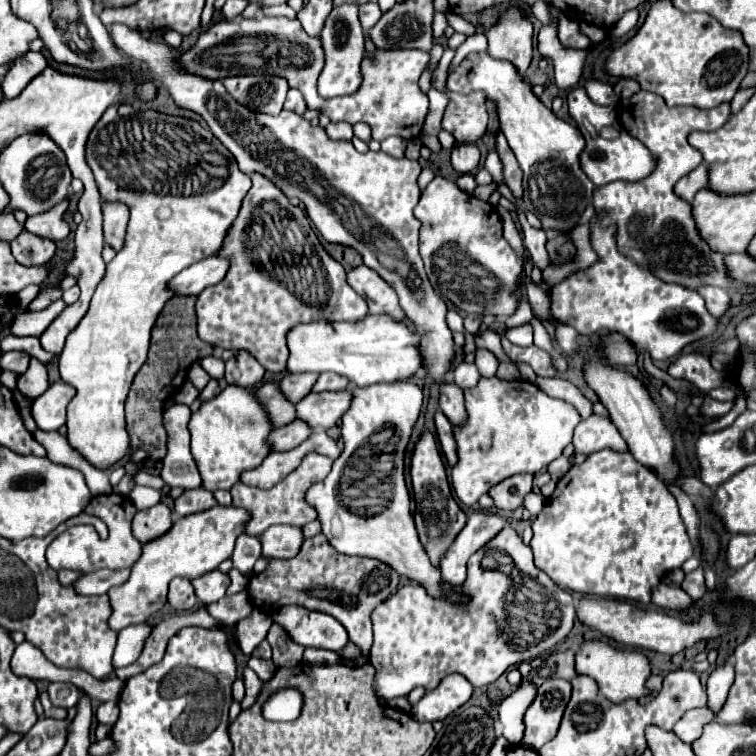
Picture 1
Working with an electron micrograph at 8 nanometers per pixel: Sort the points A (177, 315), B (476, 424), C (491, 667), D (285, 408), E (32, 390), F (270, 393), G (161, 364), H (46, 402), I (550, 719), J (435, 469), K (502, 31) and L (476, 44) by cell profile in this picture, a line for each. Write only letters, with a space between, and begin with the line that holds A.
A G
B
C
D F
E
H
I
J
K
L

